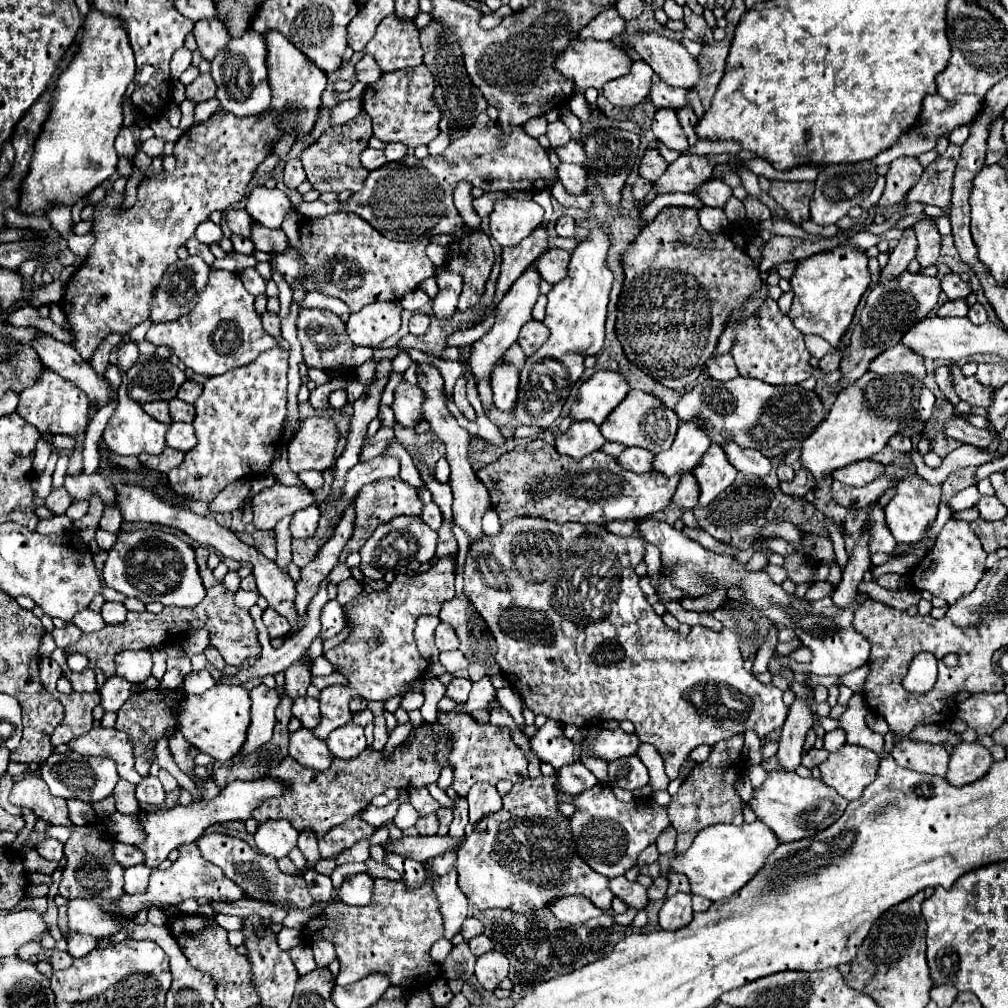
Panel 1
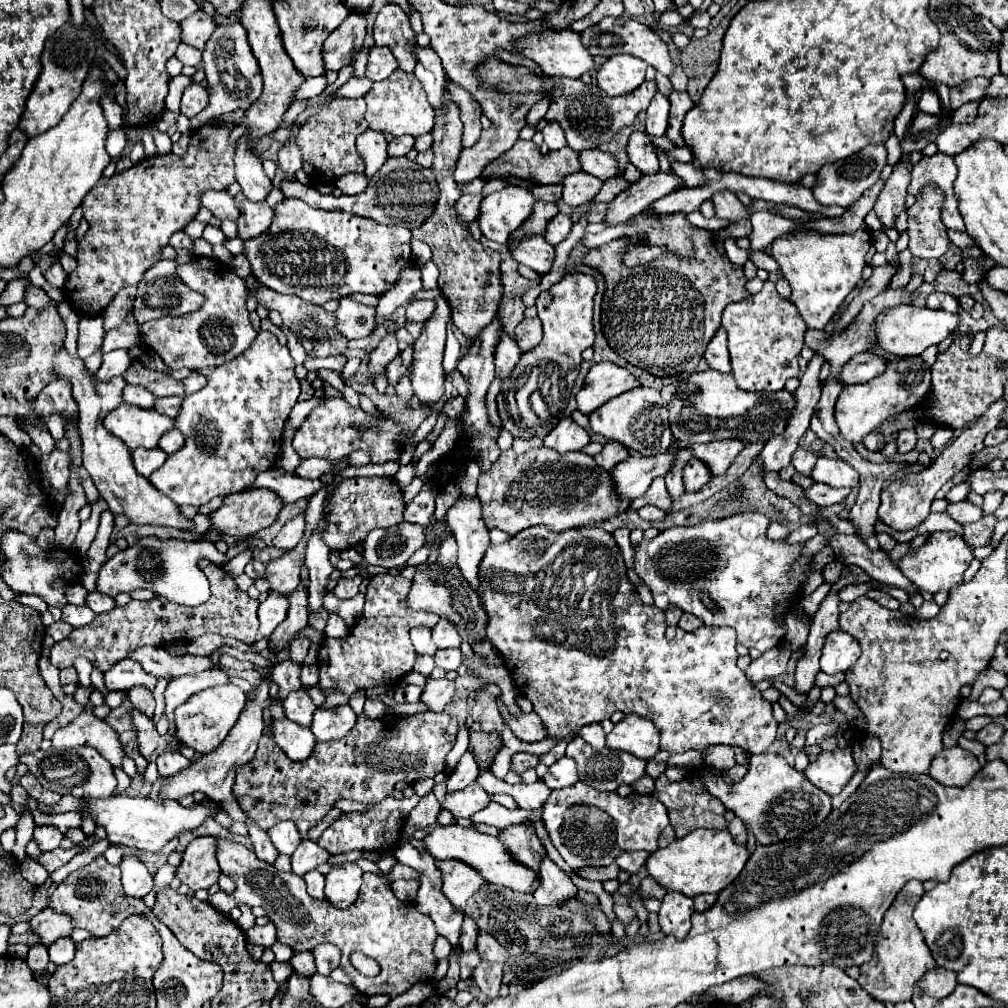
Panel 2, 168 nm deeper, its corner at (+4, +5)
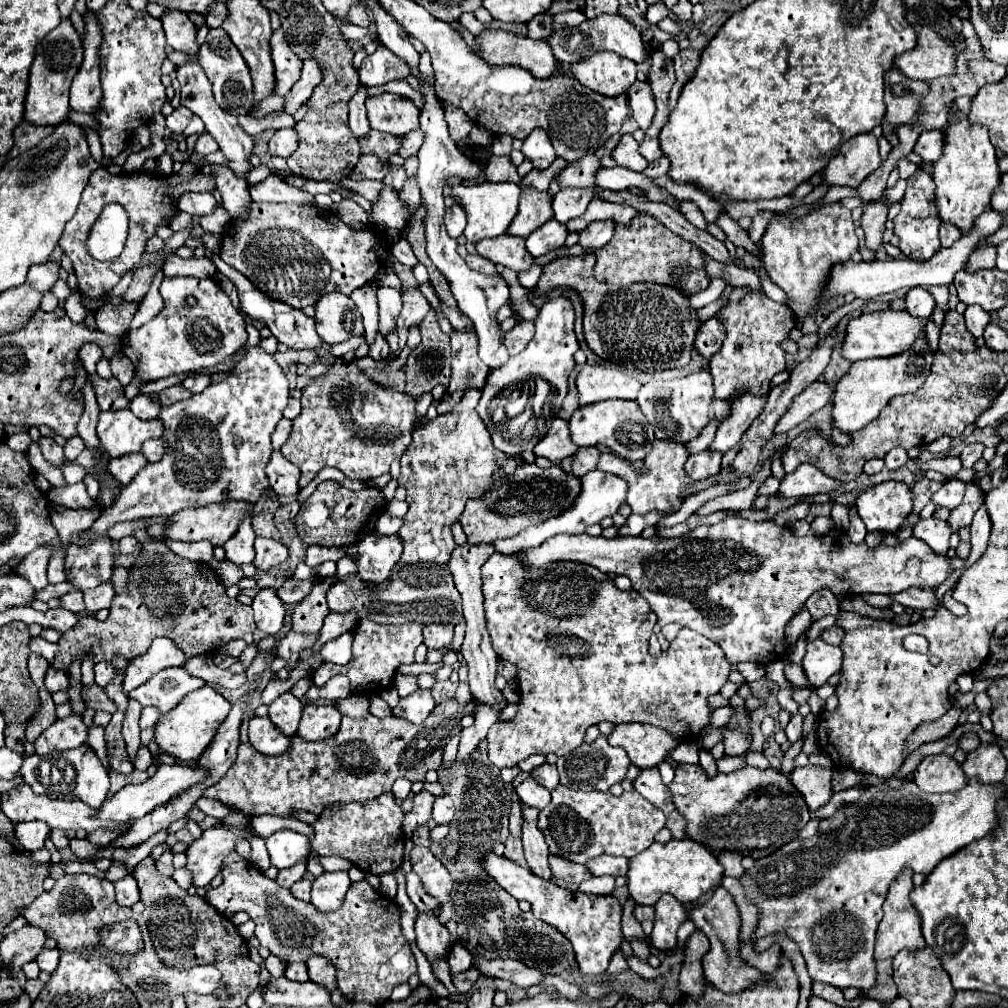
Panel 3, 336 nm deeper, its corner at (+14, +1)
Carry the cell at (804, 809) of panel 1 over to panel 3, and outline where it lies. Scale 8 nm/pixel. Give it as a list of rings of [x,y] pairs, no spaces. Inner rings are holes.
[[[680,764],[676,768],[674,780],[668,784],[668,792],[672,794],[672,802],[676,810],[686,818],[686,836],[702,842],[712,852],[740,852],[742,856],[750,856],[754,860],[764,858],[790,840],[796,838],[796,834],[808,824],[810,812],[804,804],[804,798],[798,794],[798,790],[792,786],[788,776],[780,774],[774,768],[758,770],[758,768],[742,768],[730,774],[716,772],[712,778],[706,776],[706,772],[698,764]]]

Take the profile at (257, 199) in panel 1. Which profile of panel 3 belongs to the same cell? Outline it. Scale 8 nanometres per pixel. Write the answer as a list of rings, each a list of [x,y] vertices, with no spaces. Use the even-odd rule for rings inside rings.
[[[186,62],[186,64],[178,66],[176,72],[178,72],[178,82],[182,84],[182,106],[186,106],[190,112],[194,112],[196,116],[200,116],[200,118],[204,120],[206,132],[210,132],[210,134],[214,136],[214,140],[218,142],[220,150],[222,150],[222,152],[226,154],[226,158],[230,160],[228,168],[232,168],[238,176],[246,176],[248,170],[252,168],[252,164],[248,162],[248,158],[252,156],[252,136],[248,136],[248,134],[240,128],[236,116],[228,114],[226,110],[222,110],[222,108],[216,104],[216,100],[214,100],[214,96],[212,96],[212,84],[210,84],[210,80],[206,78],[206,74],[204,74],[204,70],[202,70],[202,66],[200,66],[198,62]]]

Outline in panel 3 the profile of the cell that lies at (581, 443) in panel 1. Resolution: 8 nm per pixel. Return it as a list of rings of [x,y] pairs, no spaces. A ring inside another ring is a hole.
[[[556,418],[548,430],[548,434],[534,446],[536,456],[544,456],[550,462],[560,462],[566,456],[574,456],[578,446],[570,442],[570,430],[568,422],[562,418]]]

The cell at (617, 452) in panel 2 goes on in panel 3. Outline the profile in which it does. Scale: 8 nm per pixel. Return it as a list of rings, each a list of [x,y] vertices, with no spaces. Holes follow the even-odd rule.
[[[588,446],[588,448],[578,448],[576,454],[572,456],[572,474],[576,478],[584,476],[586,472],[594,470],[596,464],[598,464],[598,448],[594,446]]]

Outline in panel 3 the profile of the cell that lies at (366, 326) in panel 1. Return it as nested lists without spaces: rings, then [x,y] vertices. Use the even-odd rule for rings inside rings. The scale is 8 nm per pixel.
[[[330,292],[316,302],[316,332],[326,344],[338,344],[350,336],[362,336],[362,316],[350,296]]]

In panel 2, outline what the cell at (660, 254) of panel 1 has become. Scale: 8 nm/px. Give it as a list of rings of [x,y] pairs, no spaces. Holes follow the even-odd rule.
[[[684,212],[662,216],[658,222],[664,226],[664,230],[652,230],[650,234],[644,232],[642,238],[634,234],[632,238],[626,238],[622,242],[664,246],[666,256],[658,256],[644,266],[628,268],[622,262],[624,252],[618,252],[618,240],[614,240],[606,246],[590,250],[584,262],[592,268],[598,268],[606,278],[606,294],[602,302],[602,330],[608,344],[632,366],[644,368],[654,376],[678,376],[682,372],[694,372],[698,368],[706,346],[720,328],[722,310],[728,304],[742,302],[750,296],[746,290],[748,278],[744,276],[744,270],[740,266],[734,266],[726,256],[718,252],[714,240],[716,234],[710,230],[694,228]]]

